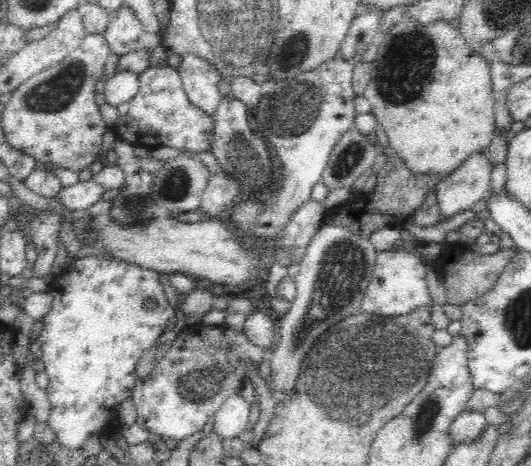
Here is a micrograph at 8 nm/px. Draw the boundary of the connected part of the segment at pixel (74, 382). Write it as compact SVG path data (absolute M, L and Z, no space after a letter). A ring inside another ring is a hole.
M85 256L80 259L76 259L72 264L66 266L59 274L53 279L51 283L51 289L49 292L52 297L52 306L50 310L44 314L42 318L43 329L40 332L41 341L41 361L45 365L45 373L49 376L49 387L45 389L45 394L49 398L49 419L47 419L47 425L53 432L55 432L55 441L61 446L61 448L67 448L67 450L80 449L84 447L84 444L94 434L108 434L113 435L117 431L116 423L113 423L107 427L106 420L110 417L116 417L117 406L123 401L132 397L131 389L138 381L138 377L135 375L135 367L137 367L137 361L154 343L155 340L166 331L167 321L174 316L175 308L167 302L167 297L163 291L163 285L159 280L160 273L153 269L143 269L140 265L135 265L125 260L119 260L117 258L103 258L98 256ZM147 299L152 299L157 302L157 307L152 310L145 310L143 304Z

